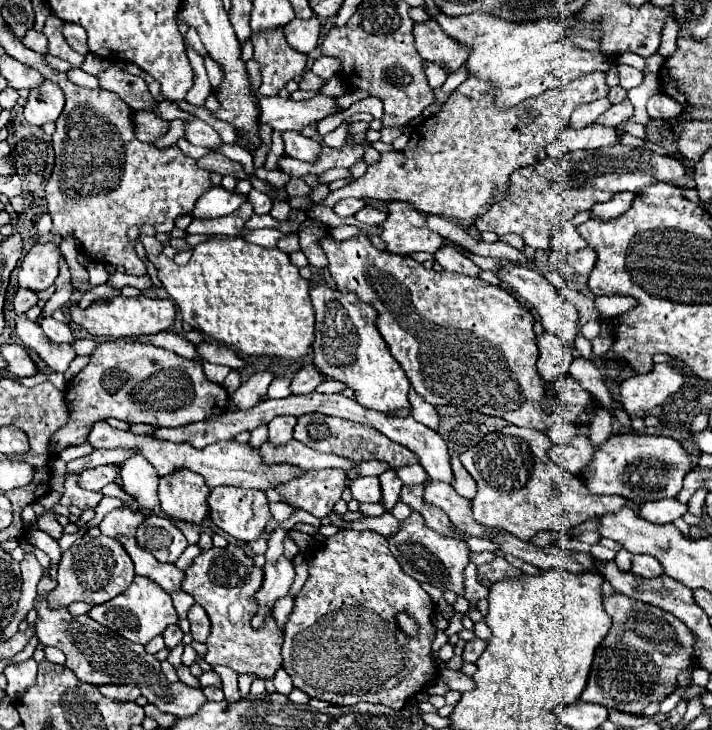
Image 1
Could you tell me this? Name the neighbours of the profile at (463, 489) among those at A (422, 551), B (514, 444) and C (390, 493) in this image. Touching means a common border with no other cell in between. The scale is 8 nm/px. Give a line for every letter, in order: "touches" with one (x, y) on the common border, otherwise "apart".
A: apart
B: touches (469, 475)
C: apart

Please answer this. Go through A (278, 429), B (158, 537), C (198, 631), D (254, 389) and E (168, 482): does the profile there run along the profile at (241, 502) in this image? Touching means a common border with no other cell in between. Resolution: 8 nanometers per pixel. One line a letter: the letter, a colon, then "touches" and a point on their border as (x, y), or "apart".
A: apart
B: apart
C: apart
D: apart
E: touches (207, 502)

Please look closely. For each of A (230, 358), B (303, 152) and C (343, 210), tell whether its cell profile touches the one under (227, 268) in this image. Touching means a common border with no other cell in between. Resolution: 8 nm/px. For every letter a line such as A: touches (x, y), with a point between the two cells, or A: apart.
A: touches (223, 343)
B: apart
C: apart

